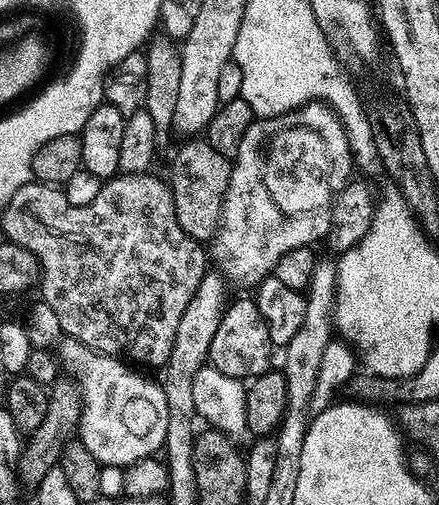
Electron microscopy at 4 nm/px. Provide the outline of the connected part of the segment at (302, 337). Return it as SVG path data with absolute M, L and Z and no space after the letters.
M322 259L316 263L310 283L306 288L307 307L306 315L303 316L302 327L298 329L297 334L284 349L286 357L282 372L286 379L287 410L275 434L278 456L270 485L271 489L290 489L290 485L294 485L298 479L298 463L301 462L302 443L305 442L308 422L307 405L309 401L313 400L318 366L324 348L332 340L334 331L333 309L336 295L336 269L337 264L333 260L330 262Z

